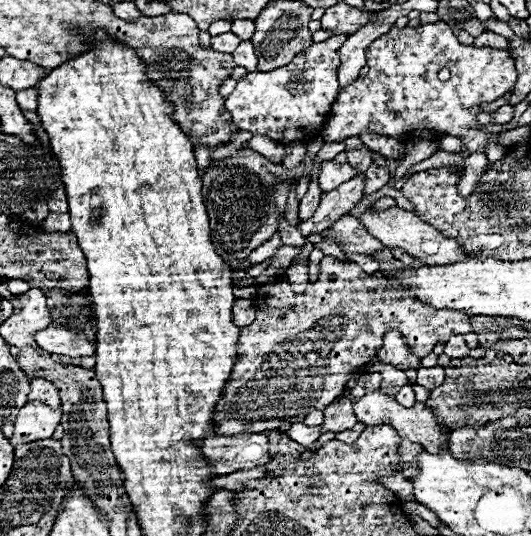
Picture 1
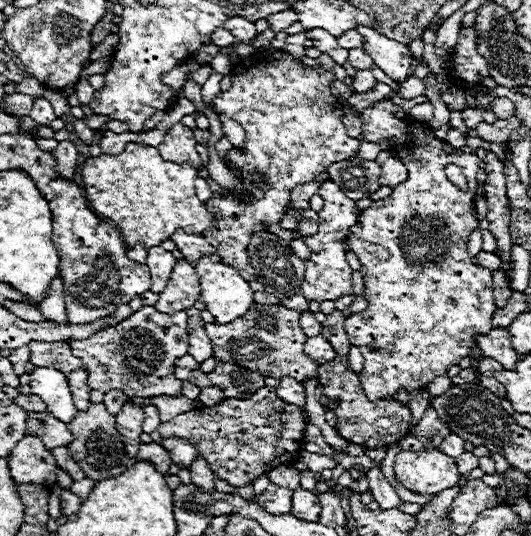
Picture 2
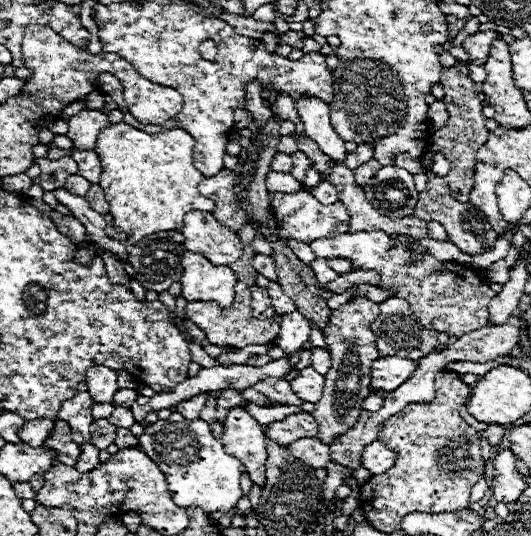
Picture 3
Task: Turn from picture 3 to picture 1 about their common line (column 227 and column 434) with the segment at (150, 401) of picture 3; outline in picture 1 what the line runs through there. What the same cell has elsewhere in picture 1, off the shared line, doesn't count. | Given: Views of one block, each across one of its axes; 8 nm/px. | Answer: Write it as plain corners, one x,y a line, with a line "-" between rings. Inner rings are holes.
432,366
432,368
418,368
418,378
416,384
424,386
426,390
434,390
444,382
444,368
442,366

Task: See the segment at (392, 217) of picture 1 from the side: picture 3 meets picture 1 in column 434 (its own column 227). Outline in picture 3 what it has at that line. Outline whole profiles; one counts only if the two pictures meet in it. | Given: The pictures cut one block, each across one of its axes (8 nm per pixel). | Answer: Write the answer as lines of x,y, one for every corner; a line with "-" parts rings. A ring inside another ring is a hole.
192,210
186,214
180,232
186,250
198,250
198,254
206,254
210,262
218,262
220,266
230,266
242,256
238,234
222,226
210,212

